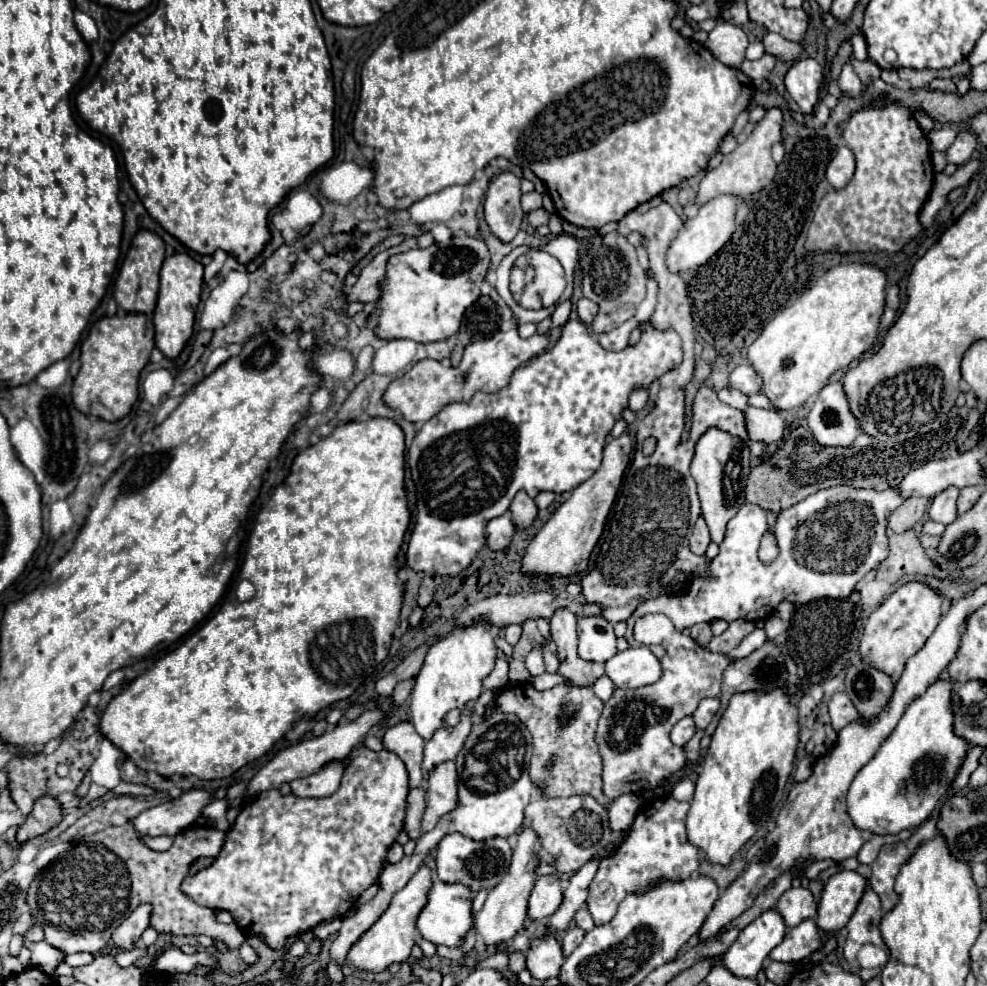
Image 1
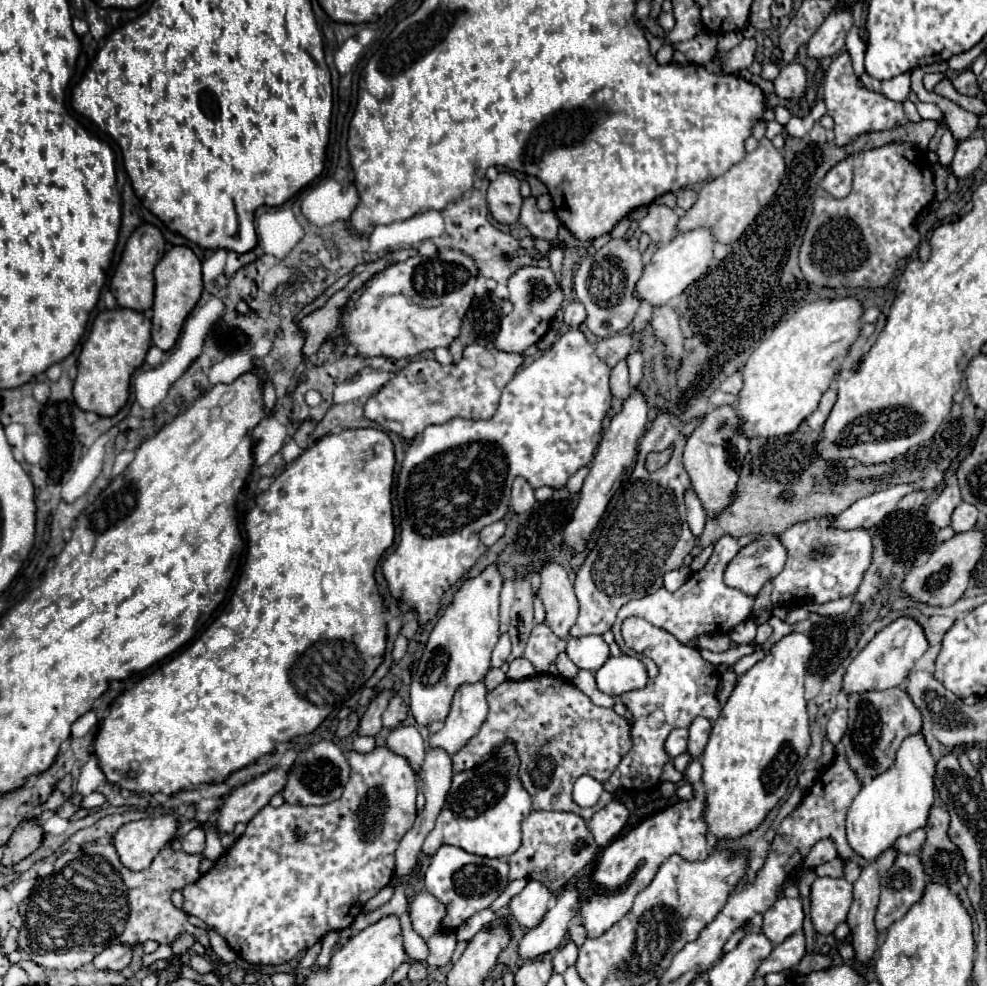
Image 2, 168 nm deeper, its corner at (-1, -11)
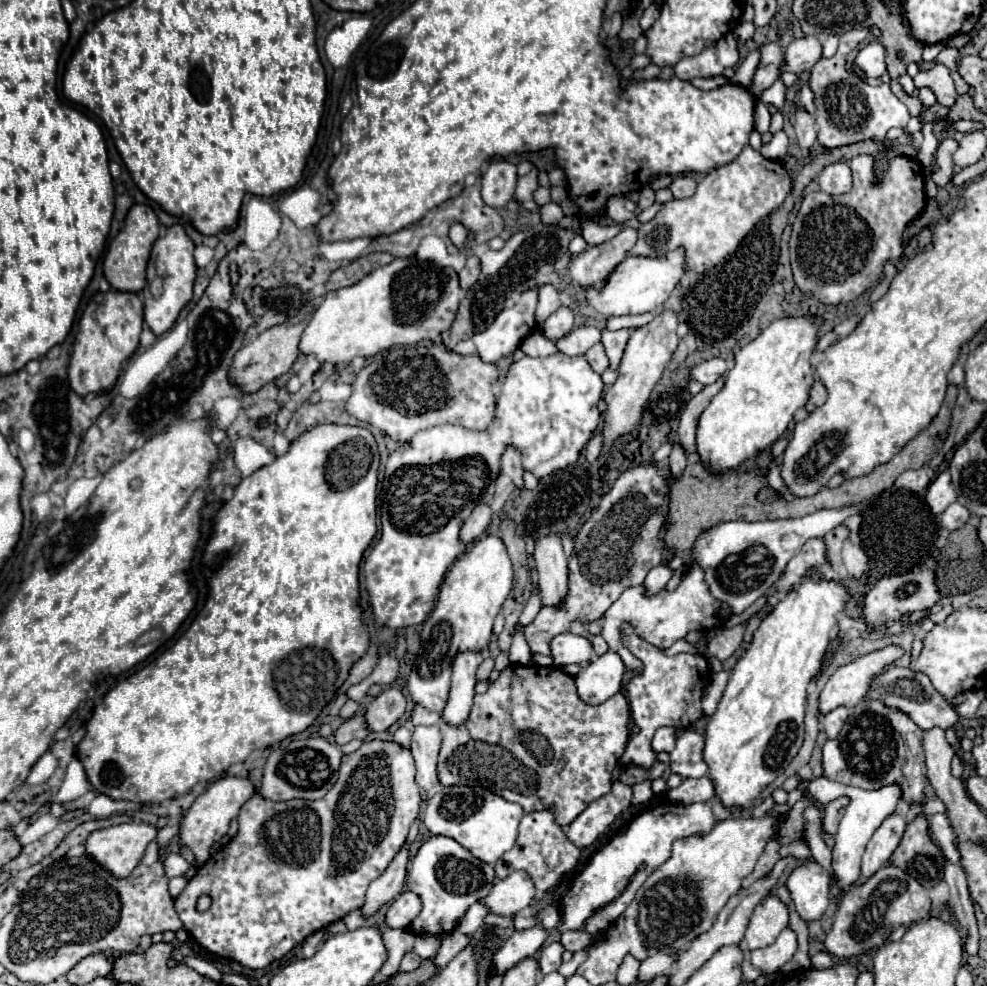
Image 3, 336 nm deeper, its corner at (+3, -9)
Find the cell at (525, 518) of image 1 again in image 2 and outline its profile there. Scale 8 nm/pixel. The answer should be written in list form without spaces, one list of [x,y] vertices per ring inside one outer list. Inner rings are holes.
[[[522,478],[514,480],[512,484],[512,500],[510,500],[510,508],[516,512],[516,514],[522,514],[522,512],[528,512],[532,506],[534,506],[536,498],[534,498],[534,488],[530,488],[530,484]]]

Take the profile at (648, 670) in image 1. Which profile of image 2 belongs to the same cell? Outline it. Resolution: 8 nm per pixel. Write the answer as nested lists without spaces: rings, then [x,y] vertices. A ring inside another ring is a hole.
[[[632,656],[608,658],[606,664],[596,672],[598,690],[612,696],[622,696],[624,692],[644,688],[646,682],[646,666]]]

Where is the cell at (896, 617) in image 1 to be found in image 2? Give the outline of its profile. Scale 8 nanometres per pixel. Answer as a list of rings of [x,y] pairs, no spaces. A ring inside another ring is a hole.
[[[898,618],[882,632],[878,632],[876,638],[852,660],[842,680],[842,692],[858,694],[868,690],[888,690],[900,686],[906,682],[908,674],[914,670],[916,660],[922,658],[926,650],[928,650],[928,642],[924,630],[912,618]]]

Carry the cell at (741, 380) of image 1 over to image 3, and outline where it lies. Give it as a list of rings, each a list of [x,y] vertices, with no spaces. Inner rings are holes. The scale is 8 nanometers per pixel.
[[[710,358],[702,364],[698,364],[696,368],[692,368],[692,378],[698,380],[700,384],[708,386],[708,384],[714,384],[718,378],[722,378],[726,372],[728,372],[728,368],[722,358]]]

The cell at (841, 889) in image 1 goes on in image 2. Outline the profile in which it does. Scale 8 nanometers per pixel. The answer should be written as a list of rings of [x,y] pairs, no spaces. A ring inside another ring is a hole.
[[[818,876],[810,886],[810,918],[816,932],[828,936],[846,920],[852,904],[852,884],[844,878]]]

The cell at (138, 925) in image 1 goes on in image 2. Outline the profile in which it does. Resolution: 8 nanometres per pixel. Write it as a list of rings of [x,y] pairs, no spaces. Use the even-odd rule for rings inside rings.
[[[112,944],[110,948],[102,950],[94,960],[96,970],[122,970],[132,960],[132,948],[124,944]]]

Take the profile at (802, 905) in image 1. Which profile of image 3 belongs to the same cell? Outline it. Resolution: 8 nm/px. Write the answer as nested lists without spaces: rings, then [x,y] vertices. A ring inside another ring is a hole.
[[[768,894],[762,902],[758,902],[758,906],[750,916],[746,930],[748,948],[758,950],[770,946],[786,926],[788,926],[786,904],[776,894]]]

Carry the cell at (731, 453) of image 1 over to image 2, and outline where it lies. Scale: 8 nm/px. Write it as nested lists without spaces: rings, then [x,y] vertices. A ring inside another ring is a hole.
[[[718,406],[704,414],[698,428],[688,436],[686,448],[684,448],[684,468],[692,480],[692,488],[702,500],[702,506],[706,510],[708,518],[718,516],[730,502],[732,492],[738,482],[738,466],[744,462],[748,452],[748,440],[738,436],[734,428],[738,426],[738,414],[734,406]],[[720,424],[728,424],[720,430]]]

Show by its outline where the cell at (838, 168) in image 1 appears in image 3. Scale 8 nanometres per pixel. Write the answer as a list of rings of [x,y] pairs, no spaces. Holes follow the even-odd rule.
[[[834,162],[826,166],[820,176],[816,178],[818,186],[822,192],[830,196],[840,196],[846,194],[852,188],[852,172],[846,162]]]

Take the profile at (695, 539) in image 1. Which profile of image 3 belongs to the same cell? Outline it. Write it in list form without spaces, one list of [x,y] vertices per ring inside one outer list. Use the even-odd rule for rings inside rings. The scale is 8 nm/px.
[[[676,442],[674,448],[672,448],[672,454],[670,454],[670,470],[672,470],[674,480],[678,480],[678,478],[682,476],[682,472],[686,470],[686,464],[688,464],[686,452],[684,452],[682,446]]]

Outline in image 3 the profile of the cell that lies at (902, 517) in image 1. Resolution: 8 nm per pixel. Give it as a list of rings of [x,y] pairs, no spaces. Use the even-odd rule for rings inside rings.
[[[924,468],[920,470],[908,470],[904,474],[900,474],[900,478],[896,480],[896,488],[904,488],[904,490],[910,490],[910,492],[922,492],[926,490],[930,484],[930,478],[926,474]]]

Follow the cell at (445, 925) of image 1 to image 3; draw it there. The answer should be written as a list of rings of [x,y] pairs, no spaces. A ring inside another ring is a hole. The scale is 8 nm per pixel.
[[[402,892],[388,908],[386,924],[390,928],[408,928],[412,920],[420,914],[420,910],[422,910],[420,898],[414,892]]]

